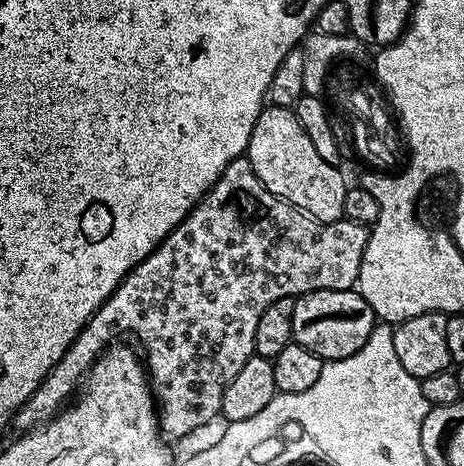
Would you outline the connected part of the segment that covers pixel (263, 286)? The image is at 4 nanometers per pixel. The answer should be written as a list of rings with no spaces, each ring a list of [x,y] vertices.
[[[248,159],[233,160],[231,166],[227,166],[227,170],[223,170],[223,174],[215,182],[213,189],[190,210],[189,216],[183,218],[183,222],[179,222],[179,226],[175,226],[175,230],[171,230],[171,234],[167,234],[167,238],[163,238],[163,242],[151,255],[143,258],[143,262],[135,265],[125,275],[120,286],[111,294],[111,298],[107,298],[107,302],[103,302],[103,306],[99,310],[95,310],[95,314],[87,322],[87,326],[83,326],[83,330],[77,335],[75,342],[71,342],[67,354],[63,354],[63,358],[59,358],[59,362],[49,371],[47,378],[43,378],[39,390],[35,390],[35,394],[31,394],[29,401],[17,411],[16,427],[33,428],[36,424],[51,419],[64,406],[65,399],[76,390],[81,375],[92,366],[93,359],[104,350],[105,344],[109,344],[112,340],[117,340],[120,336],[125,336],[130,332],[141,343],[141,348],[145,351],[145,364],[149,367],[150,378],[153,379],[153,392],[157,395],[158,402],[161,403],[162,434],[170,436],[173,440],[181,440],[184,436],[199,431],[204,424],[209,424],[213,419],[218,419],[221,416],[223,390],[227,386],[231,386],[231,378],[235,378],[235,374],[239,374],[239,370],[243,370],[243,365],[255,355],[253,350],[255,326],[259,326],[259,317],[263,315],[263,310],[267,310],[267,306],[271,306],[271,302],[284,296],[296,298],[303,295],[304,292],[314,292],[315,290],[352,289],[359,278],[359,266],[363,262],[363,250],[367,250],[369,234],[370,229],[359,222],[351,222],[342,218],[330,224],[324,224],[322,220],[313,219],[312,216],[302,212],[293,204],[271,194],[271,190],[267,190],[263,186],[263,182],[259,182],[259,178],[253,172],[253,167],[249,164]]]

